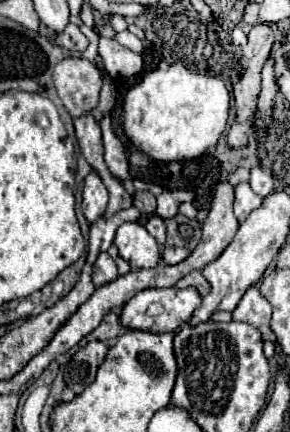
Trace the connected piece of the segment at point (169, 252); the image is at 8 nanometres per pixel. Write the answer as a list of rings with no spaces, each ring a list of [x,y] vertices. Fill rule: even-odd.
[[[162,247],[162,261],[166,263],[166,265],[176,265],[176,263],[180,263],[180,261],[184,261],[186,257],[188,257],[188,249],[184,249],[184,247]]]

